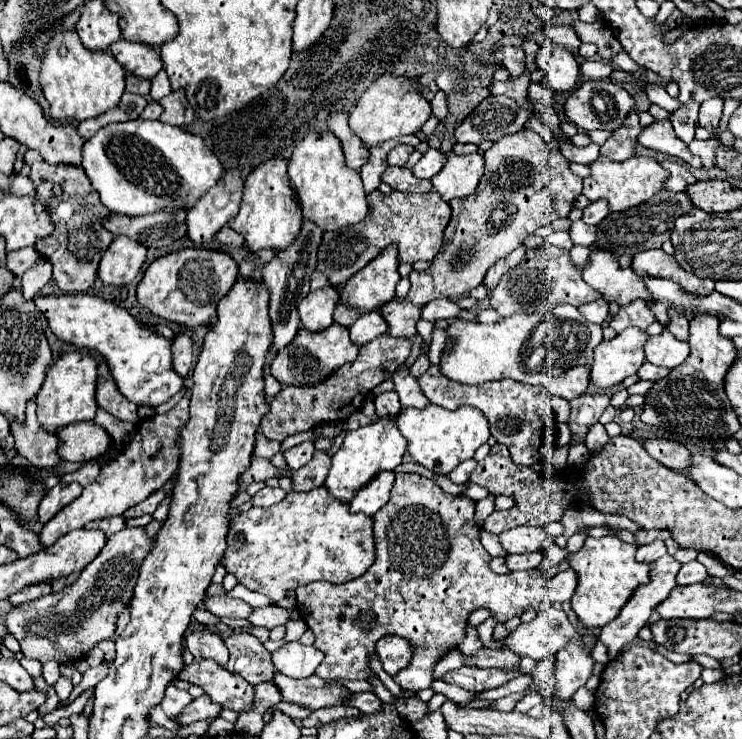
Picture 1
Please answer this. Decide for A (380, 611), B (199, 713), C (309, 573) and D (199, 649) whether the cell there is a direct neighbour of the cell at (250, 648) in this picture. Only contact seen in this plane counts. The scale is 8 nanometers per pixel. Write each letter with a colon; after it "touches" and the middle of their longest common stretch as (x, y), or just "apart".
A: apart
B: apart
C: apart
D: touches (228, 652)

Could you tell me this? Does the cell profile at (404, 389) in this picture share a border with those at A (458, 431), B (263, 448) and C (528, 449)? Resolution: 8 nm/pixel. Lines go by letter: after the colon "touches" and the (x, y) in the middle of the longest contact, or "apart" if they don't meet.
A: touches (415, 408)
B: apart
C: touches (422, 391)

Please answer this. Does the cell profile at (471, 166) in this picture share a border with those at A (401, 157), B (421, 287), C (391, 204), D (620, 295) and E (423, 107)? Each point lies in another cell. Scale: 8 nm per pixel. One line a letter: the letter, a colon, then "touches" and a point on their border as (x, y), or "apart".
A: apart
B: touches (476, 186)
C: touches (440, 196)
D: apart
E: apart

